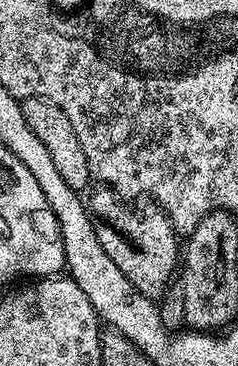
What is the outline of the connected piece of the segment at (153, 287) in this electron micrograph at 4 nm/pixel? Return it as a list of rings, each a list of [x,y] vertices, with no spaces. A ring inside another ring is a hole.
[[[98,187],[88,197],[90,222],[96,231],[96,239],[100,239],[100,247],[108,251],[108,259],[124,271],[128,283],[136,287],[144,296],[158,299],[170,285],[180,265],[180,241],[166,212],[157,204],[145,203],[139,209],[127,203],[109,187]],[[178,240],[178,241],[177,241]],[[174,273],[174,276],[172,276]]]

